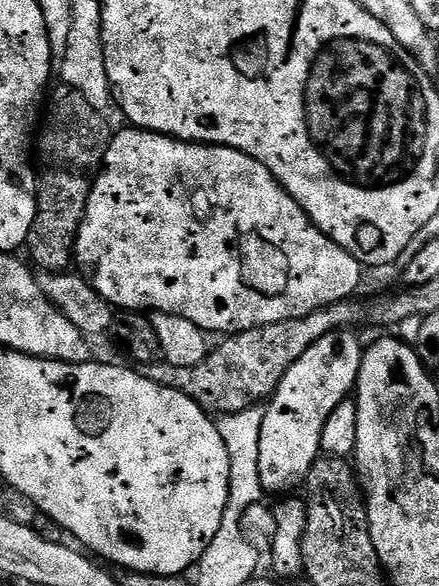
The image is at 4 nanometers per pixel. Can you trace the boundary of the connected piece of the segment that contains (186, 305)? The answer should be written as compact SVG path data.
M132 126L126 129L126 132L121 132L118 136L116 133L110 139L109 149L105 151L104 165L93 182L93 191L90 192L85 207L85 217L77 231L75 249L75 264L80 275L114 309L170 312L195 322L195 326L199 326L206 334L236 334L291 318L303 318L328 304L350 299L354 295L352 292L361 284L361 263L313 225L299 202L295 202L295 198L287 194L287 190L275 179L271 170L263 166L263 162L255 162L255 158L239 150L224 148L218 144L194 144L188 140L175 140L172 136L161 135L160 132L147 132Z

